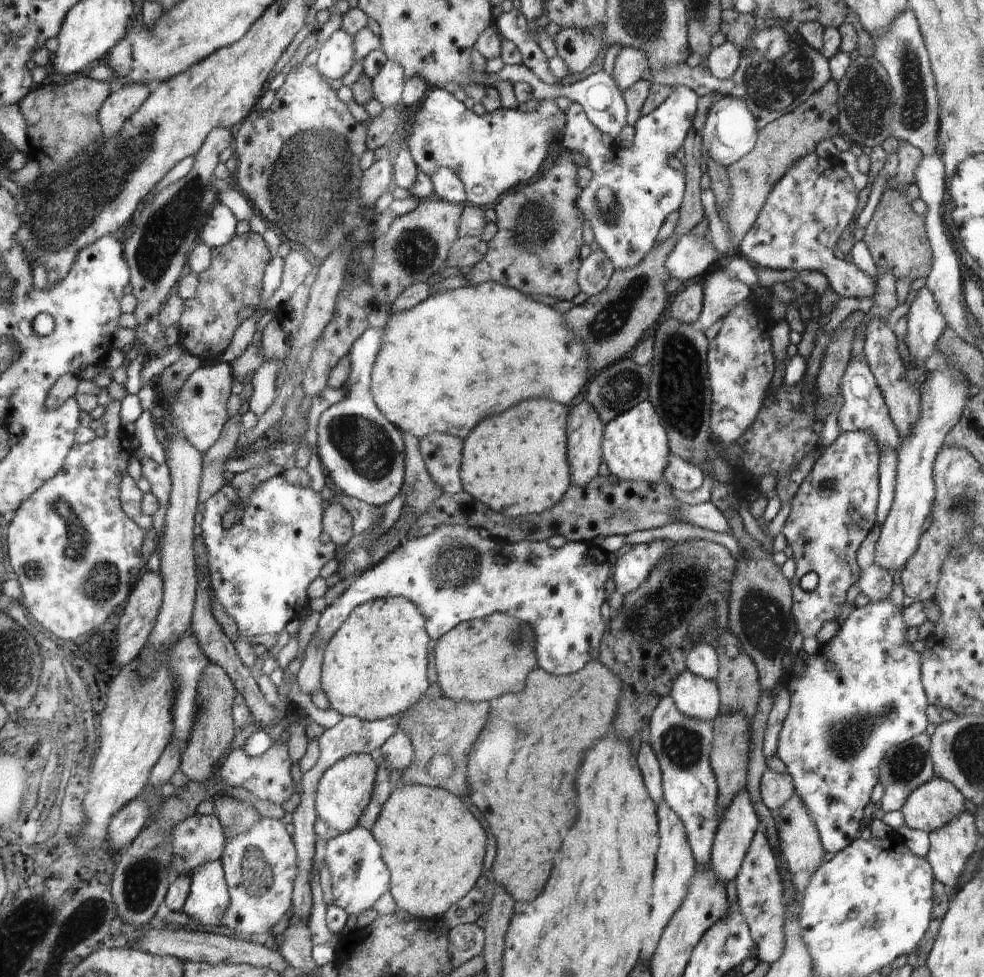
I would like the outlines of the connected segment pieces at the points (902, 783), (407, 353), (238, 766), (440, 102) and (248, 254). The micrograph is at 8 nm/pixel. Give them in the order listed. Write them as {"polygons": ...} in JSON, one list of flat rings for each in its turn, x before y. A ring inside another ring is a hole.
{"polygons":[[[922,733,912,737,910,740,901,742,888,749,884,760,880,763,880,782,884,784,884,795,881,799,884,812,900,810,905,803,907,796,924,784,928,779,935,776,933,772,933,760,929,753,931,736]],[[488,281,477,285,467,285,457,289,436,291,415,305,413,309,392,314,385,325,385,335,379,354,376,355,374,370,371,372,371,393,375,397,375,403,383,411,384,416,391,421,396,428,403,433,410,433,416,438,424,438,431,433,444,433,459,436,464,439,468,432,488,414,490,402,496,412,506,410,512,404,518,404,522,400,534,398,534,396,546,396,552,400,560,400,560,404,570,404,572,398,580,392,586,380,586,366,589,358,581,340,565,325,563,315,557,313,551,306,535,301,515,288,505,287,497,282]],[[285,739,274,741,262,756,248,756,240,747,233,748,221,765,219,775,232,788,243,788,260,800,284,804,294,794,294,782,290,778,290,758]],[[444,87,434,88,425,96,423,103,414,110,412,124,407,130,407,134,410,135,408,150,418,172,429,176,430,173,436,172,438,167,451,168,462,181,467,196,466,202,479,207,494,206,504,192,508,192,512,186,528,182,540,170,544,158,548,156,550,142,560,140,564,127,565,112,561,111,552,99,538,101,538,106,529,112,500,107,494,112,478,116]],[[254,231,237,235,230,244,213,248,212,266,200,276,199,289,193,299,186,301,181,322,174,331,175,338,186,352,203,361,216,361,230,348,236,329,255,314,263,285,264,268,272,258,262,235]]]}

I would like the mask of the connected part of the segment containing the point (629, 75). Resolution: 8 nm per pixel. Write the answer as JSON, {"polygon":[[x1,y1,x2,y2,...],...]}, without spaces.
{"polygon":[[622,47,616,56,612,77,622,92,640,80,649,67,650,61,644,49]]}

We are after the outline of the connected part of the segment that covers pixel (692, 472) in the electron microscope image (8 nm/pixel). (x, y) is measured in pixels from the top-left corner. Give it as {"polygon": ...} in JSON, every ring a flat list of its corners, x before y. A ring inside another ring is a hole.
{"polygon":[[674,453,668,455,668,464,664,468,663,478,673,489,692,492,704,482,702,469,694,463,688,463]]}

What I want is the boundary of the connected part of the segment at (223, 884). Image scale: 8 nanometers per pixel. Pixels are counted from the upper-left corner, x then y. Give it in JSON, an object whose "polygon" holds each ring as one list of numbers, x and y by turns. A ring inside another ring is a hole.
{"polygon":[[214,861,204,864,193,876,193,887,185,911,200,924,220,924,228,910,231,894,225,864]]}

